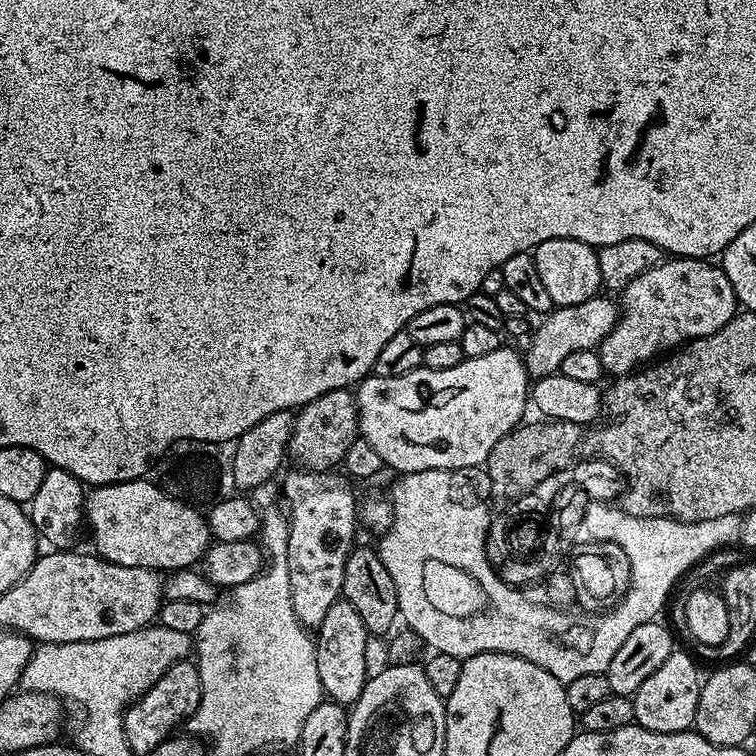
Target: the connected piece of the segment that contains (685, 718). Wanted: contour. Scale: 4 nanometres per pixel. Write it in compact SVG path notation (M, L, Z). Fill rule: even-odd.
M675 650L658 666L631 697L635 723L655 732L686 732L695 725L702 675L688 652Z

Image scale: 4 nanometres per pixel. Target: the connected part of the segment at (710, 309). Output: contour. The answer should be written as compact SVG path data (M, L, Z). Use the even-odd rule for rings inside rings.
M661 259L619 293L616 325L598 349L601 366L612 378L627 376L690 340L722 330L737 315L734 286L730 286L730 278L726 278L719 263L707 259Z

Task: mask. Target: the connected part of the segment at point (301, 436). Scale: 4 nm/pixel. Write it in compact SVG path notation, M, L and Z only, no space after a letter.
M339 388L319 395L295 413L286 452L305 471L329 471L343 461L346 450L358 437L355 395L349 389Z

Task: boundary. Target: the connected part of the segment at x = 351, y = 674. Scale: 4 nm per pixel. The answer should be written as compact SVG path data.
M343 598L330 606L326 618L322 618L320 627L315 633L316 661L318 662L318 678L322 682L325 697L331 703L351 706L362 694L364 685L370 679L368 672L368 640L370 634L358 615L358 610L350 606Z

